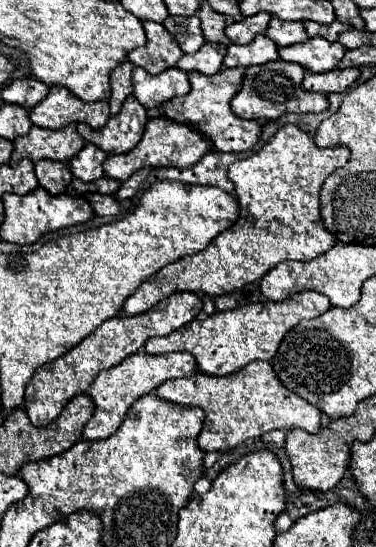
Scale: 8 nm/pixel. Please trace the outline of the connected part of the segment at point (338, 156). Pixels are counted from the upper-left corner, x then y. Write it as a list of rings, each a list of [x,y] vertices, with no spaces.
[[[282,126],[260,152],[228,168],[228,178],[234,182],[234,194],[240,204],[236,224],[218,234],[204,252],[184,256],[152,274],[124,302],[122,314],[136,316],[146,312],[172,292],[188,290],[222,296],[262,278],[284,260],[312,260],[330,250],[334,236],[322,224],[318,196],[324,180],[336,168],[342,168],[348,158],[350,150],[344,146],[318,148],[298,126]]]

